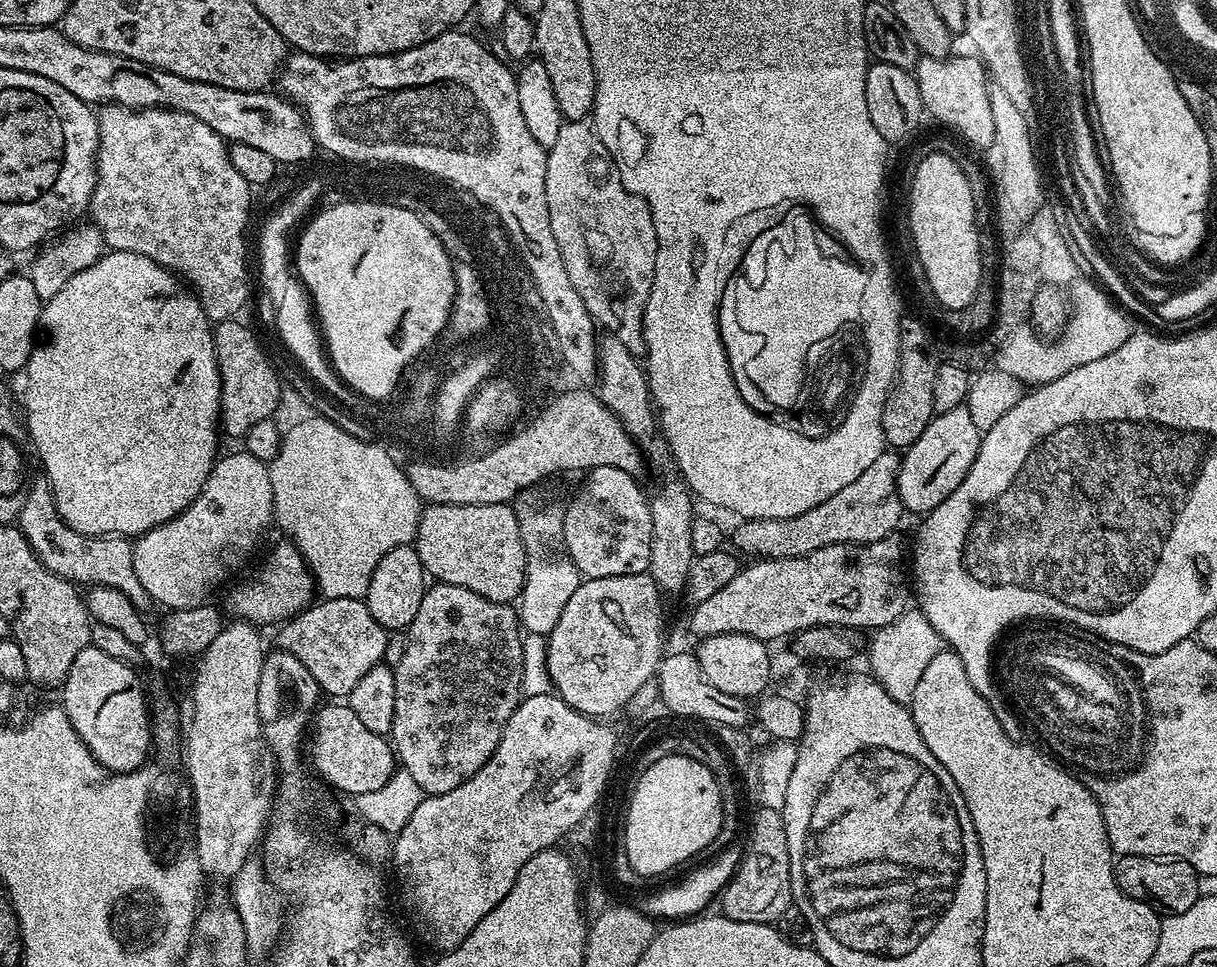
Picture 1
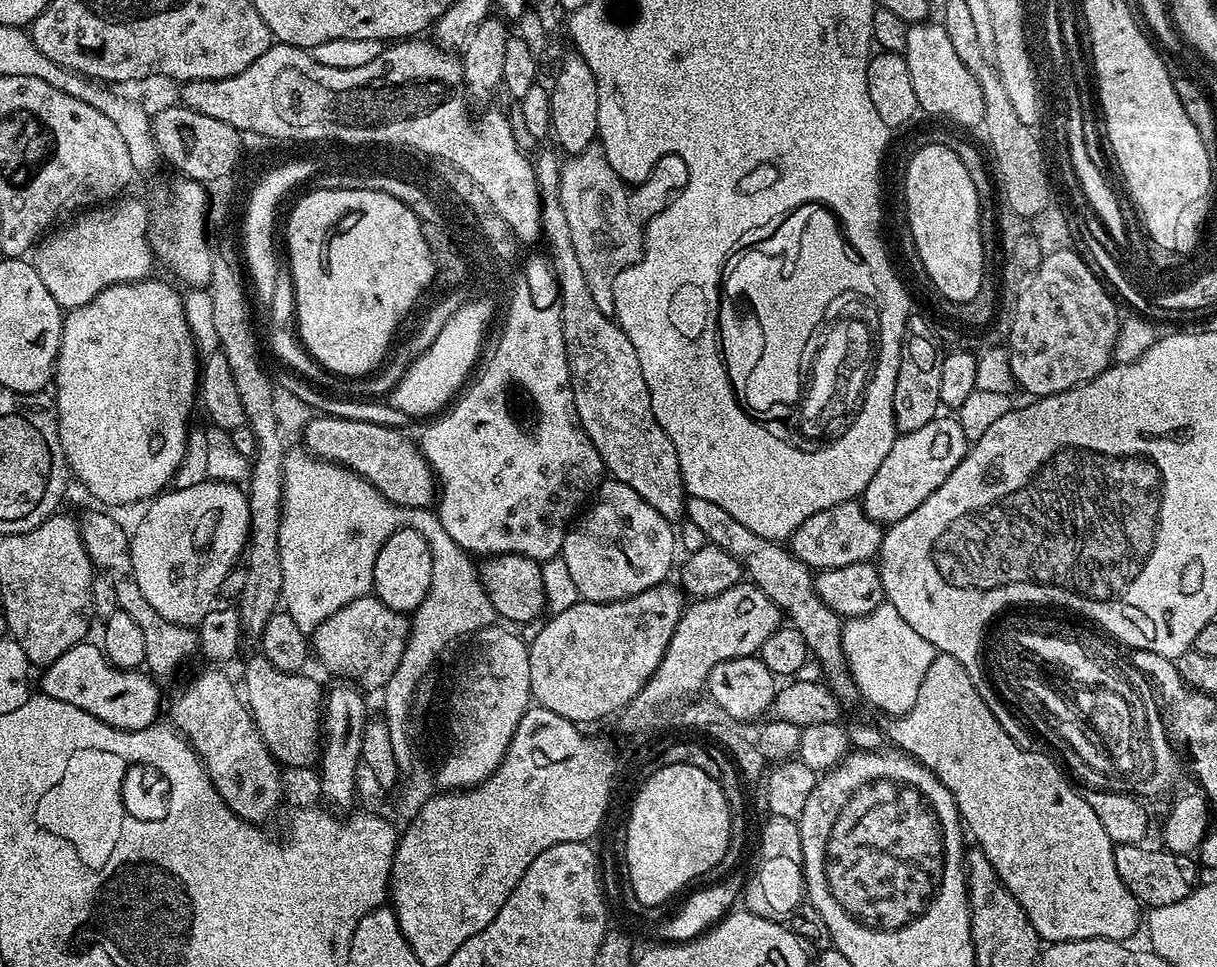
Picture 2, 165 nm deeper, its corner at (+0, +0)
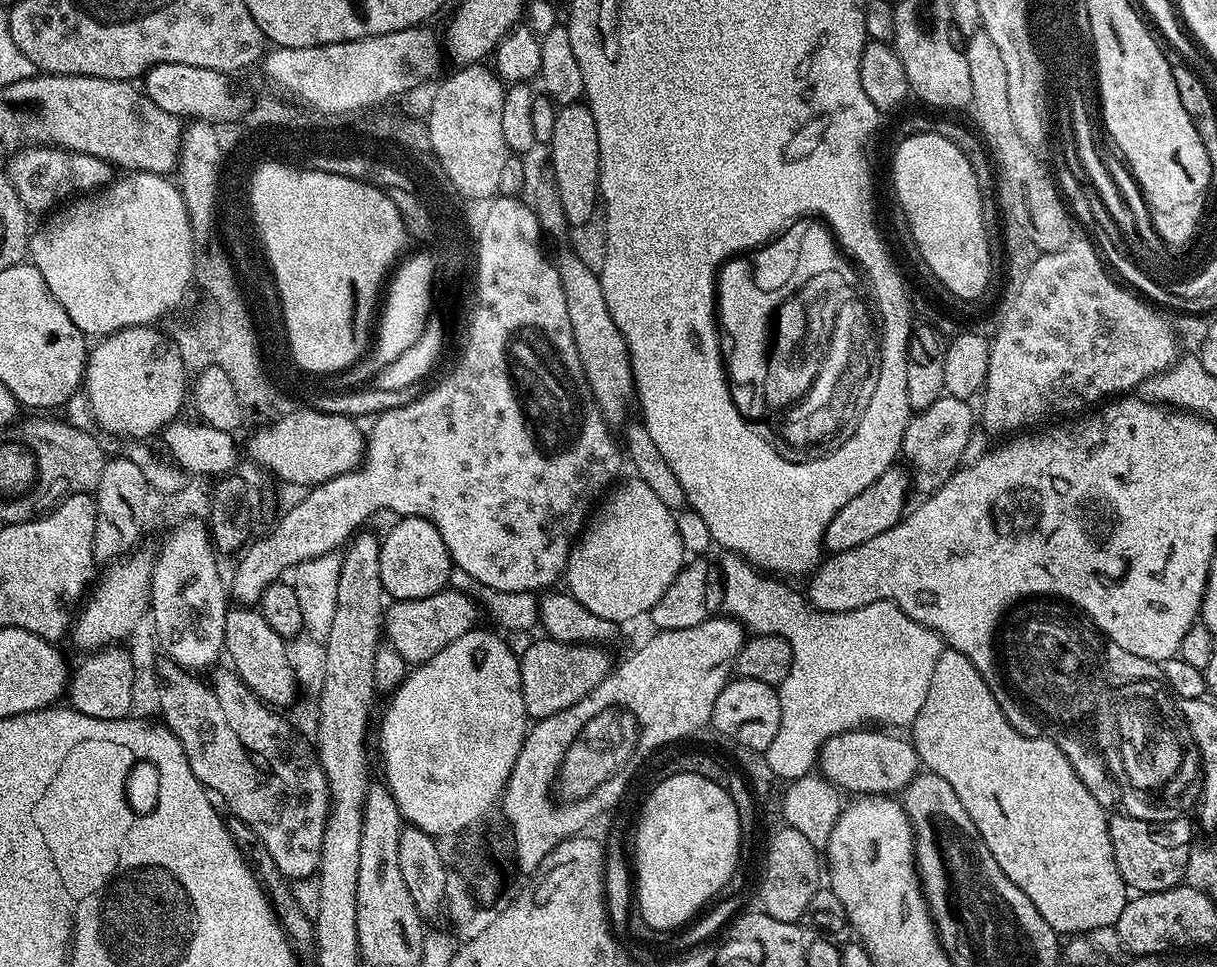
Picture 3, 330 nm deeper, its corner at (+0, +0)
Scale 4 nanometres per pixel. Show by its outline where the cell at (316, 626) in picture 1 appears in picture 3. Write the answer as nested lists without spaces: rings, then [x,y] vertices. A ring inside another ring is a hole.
[[[445,590],[430,594],[430,598],[397,600],[387,605],[382,617],[382,632],[408,666],[425,664],[434,654],[445,651],[462,634],[477,627],[476,604],[467,592]]]

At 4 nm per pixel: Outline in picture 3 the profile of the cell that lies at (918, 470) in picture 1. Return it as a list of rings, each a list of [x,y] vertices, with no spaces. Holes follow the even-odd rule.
[[[893,466],[886,469],[878,479],[870,482],[870,486],[866,486],[866,490],[862,490],[862,494],[854,494],[854,498],[850,498],[850,502],[846,502],[846,506],[834,514],[824,535],[824,548],[829,553],[854,550],[854,546],[862,546],[862,542],[870,542],[870,538],[878,538],[878,534],[900,523],[905,511],[904,499],[910,493],[909,473],[901,468]]]

